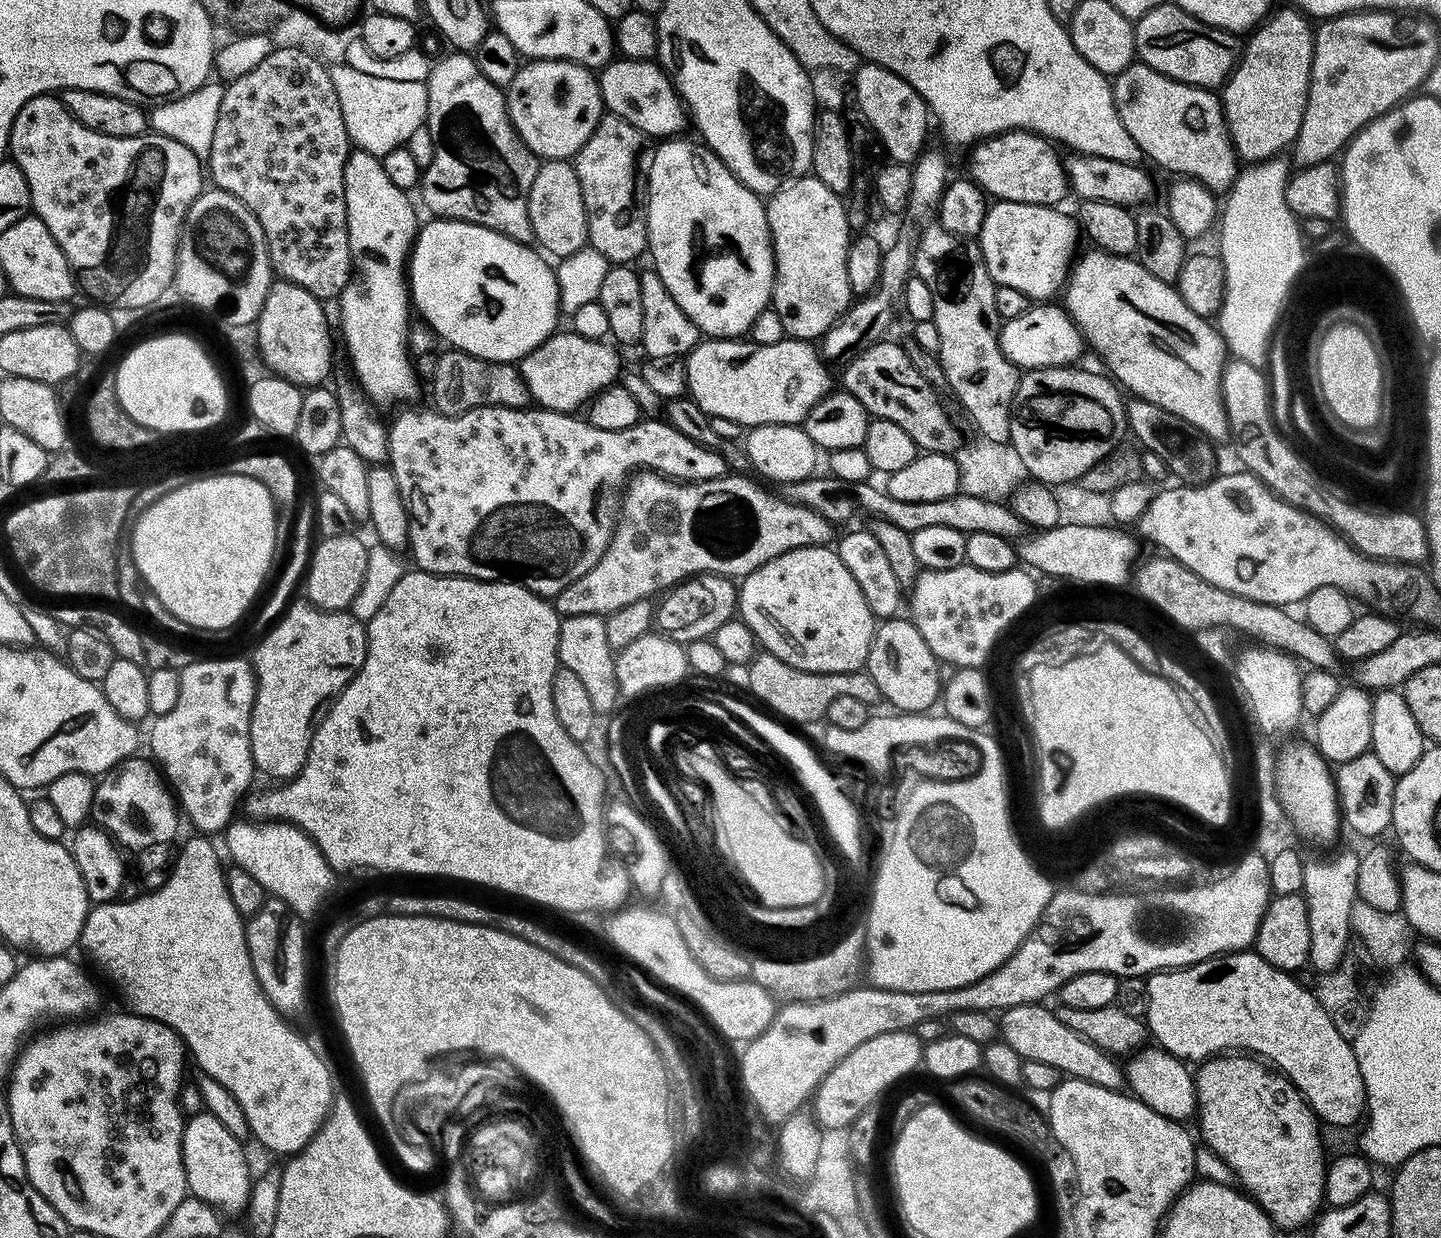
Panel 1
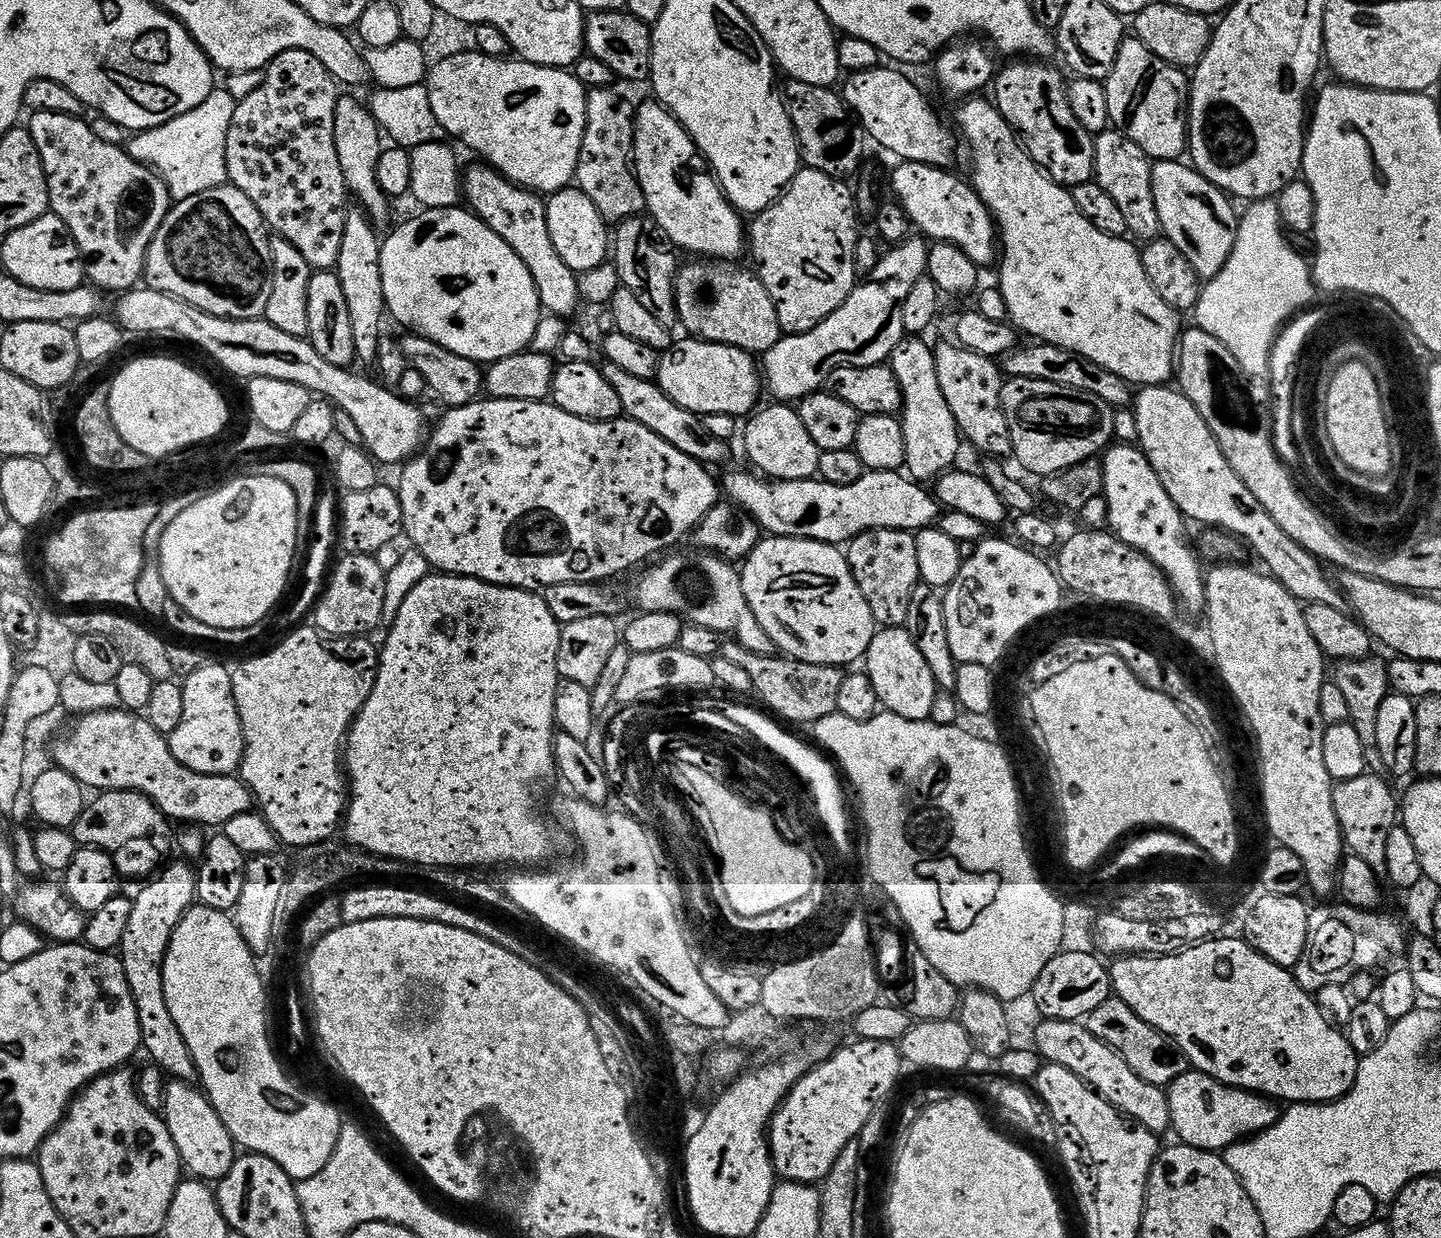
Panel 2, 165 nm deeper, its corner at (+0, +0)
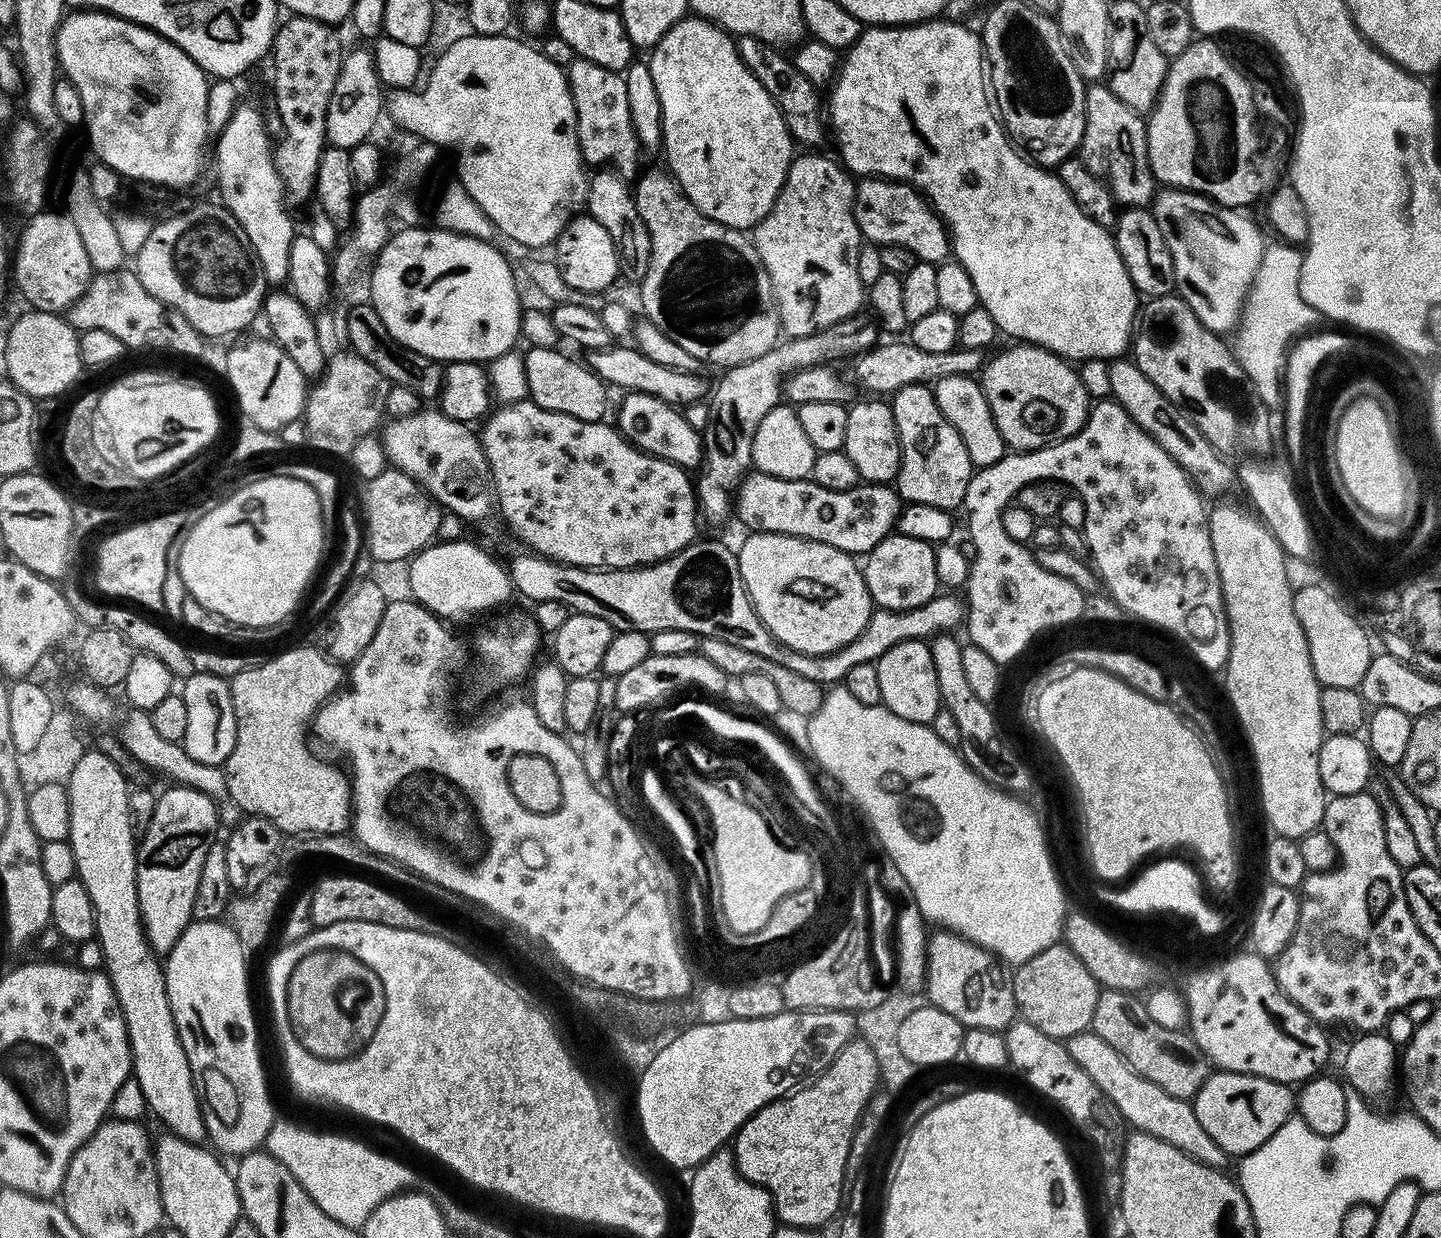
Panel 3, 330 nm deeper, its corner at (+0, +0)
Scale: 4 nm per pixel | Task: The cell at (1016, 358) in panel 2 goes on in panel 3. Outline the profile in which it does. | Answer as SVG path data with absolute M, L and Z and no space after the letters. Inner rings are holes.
M896 338L893 344L877 343L876 347L861 352L855 357L851 375L856 375L855 383L865 388L868 394L891 394L899 388L911 384L935 385L936 381L951 376L971 376L984 371L986 363L985 349L970 350L959 346L946 350L942 354L934 354L931 350L918 350L918 346L904 338Z

